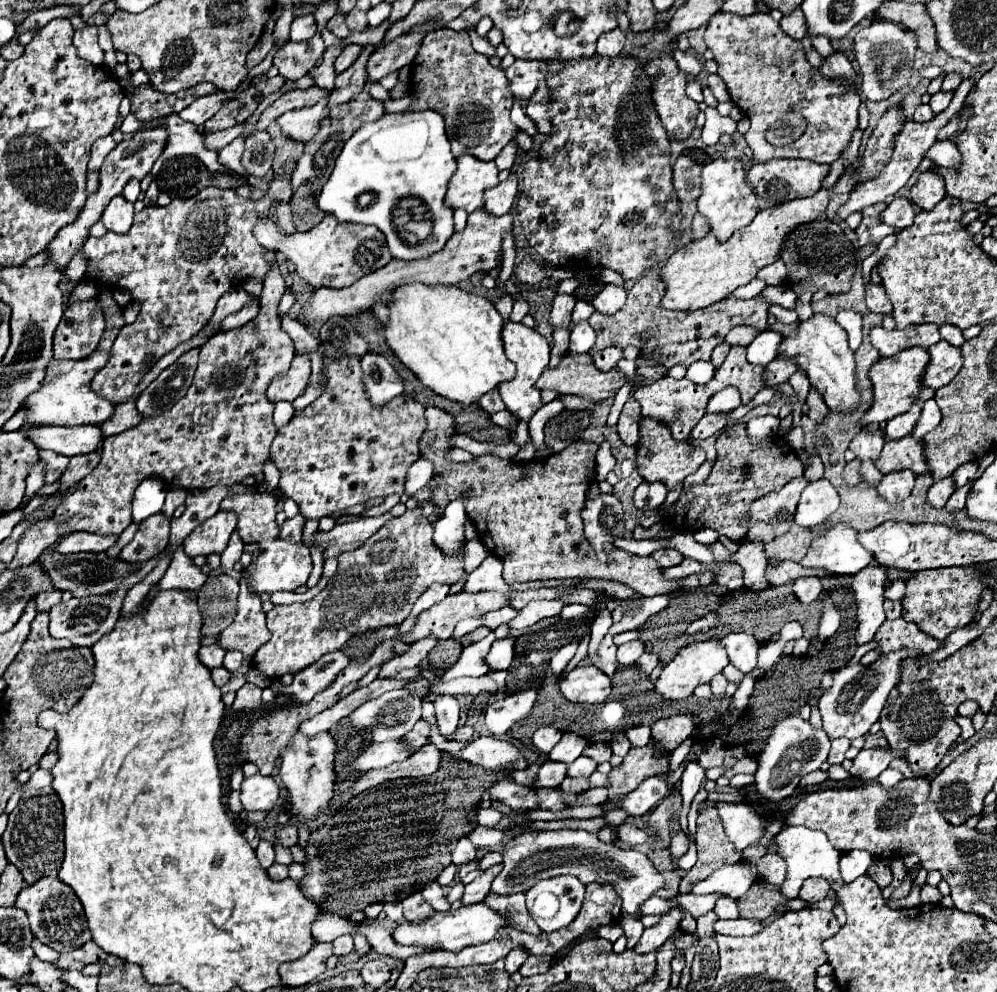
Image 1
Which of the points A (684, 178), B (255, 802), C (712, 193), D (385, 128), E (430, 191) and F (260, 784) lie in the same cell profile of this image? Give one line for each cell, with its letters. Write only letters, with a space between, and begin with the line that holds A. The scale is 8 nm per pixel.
A
B F
C
D E

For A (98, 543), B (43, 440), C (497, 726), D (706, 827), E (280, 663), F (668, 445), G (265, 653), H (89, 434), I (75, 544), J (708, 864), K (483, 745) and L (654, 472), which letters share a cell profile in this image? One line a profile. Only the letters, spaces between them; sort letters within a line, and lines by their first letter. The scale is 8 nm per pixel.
A I
B H
C
D J
E G
F L
K

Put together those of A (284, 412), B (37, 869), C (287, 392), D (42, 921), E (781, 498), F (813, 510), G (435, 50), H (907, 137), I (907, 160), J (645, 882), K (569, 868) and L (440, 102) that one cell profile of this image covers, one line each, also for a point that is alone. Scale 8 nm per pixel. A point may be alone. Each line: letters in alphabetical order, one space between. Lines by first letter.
A
B
C
D
E
F
G L
H I
J K

